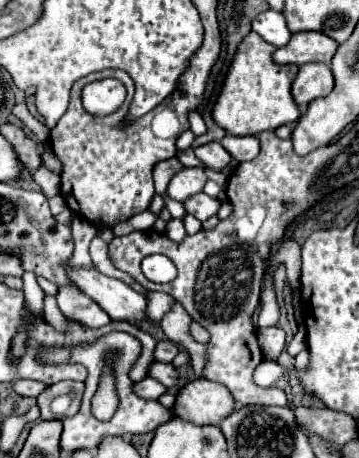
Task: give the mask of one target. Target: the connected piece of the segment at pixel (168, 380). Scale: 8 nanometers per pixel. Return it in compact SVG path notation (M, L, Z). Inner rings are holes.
M154 363L152 367L150 367L152 371L150 371L150 377L154 377L154 379L158 379L162 385L166 385L166 387L174 387L176 383L178 383L178 371L176 371L176 367L172 367L172 365L164 365L164 363Z

